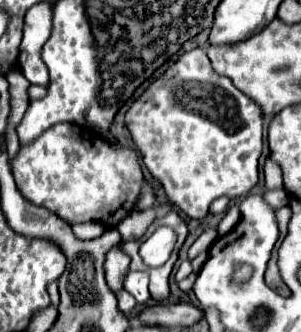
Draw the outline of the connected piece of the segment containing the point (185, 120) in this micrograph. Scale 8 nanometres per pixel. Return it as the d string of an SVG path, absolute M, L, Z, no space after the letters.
M202 47L180 55L180 59L158 81L154 81L138 101L132 103L126 113L126 127L152 177L162 183L168 199L192 219L204 219L214 199L222 195L230 199L244 197L244 193L258 183L262 109L256 101L236 89L228 77L222 77L212 69L206 49Z

